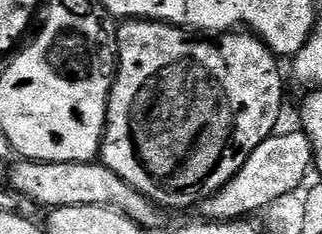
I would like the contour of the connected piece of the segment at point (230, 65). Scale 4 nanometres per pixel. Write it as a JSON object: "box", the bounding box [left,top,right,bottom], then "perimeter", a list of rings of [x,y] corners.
{"box":[99,19,285,209],"perimeter":[[[124,19],[118,24],[115,33],[115,50],[117,66],[107,106],[107,124],[103,130],[103,143],[99,146],[101,162],[103,166],[113,169],[117,177],[133,185],[133,189],[148,195],[154,203],[164,209],[191,207],[194,203],[195,206],[201,205],[212,195],[217,194],[239,172],[241,165],[245,165],[249,153],[253,153],[253,149],[257,149],[261,141],[273,135],[277,115],[285,110],[283,75],[279,72],[280,60],[254,33],[219,33],[214,37],[204,37],[182,27],[175,27],[171,23],[157,23],[153,19]]]}

